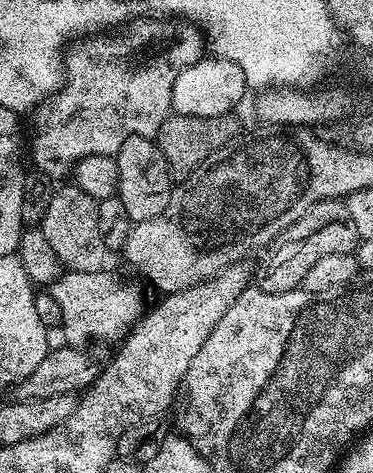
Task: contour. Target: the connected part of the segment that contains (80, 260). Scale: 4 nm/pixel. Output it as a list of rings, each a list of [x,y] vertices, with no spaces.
[[[76,186],[69,187],[59,187],[55,191],[52,202],[48,202],[48,214],[44,214],[40,230],[44,238],[48,238],[48,246],[56,250],[56,258],[60,258],[63,269],[72,272],[101,272],[107,267],[108,249],[104,246],[104,238],[100,238],[98,201]]]

